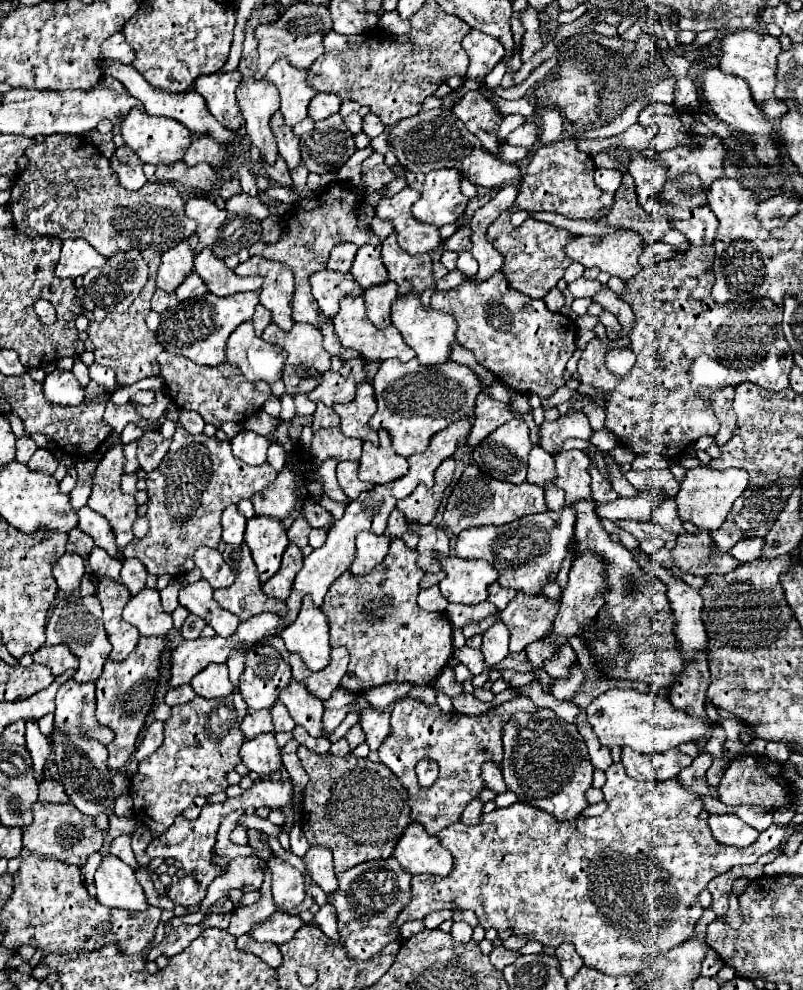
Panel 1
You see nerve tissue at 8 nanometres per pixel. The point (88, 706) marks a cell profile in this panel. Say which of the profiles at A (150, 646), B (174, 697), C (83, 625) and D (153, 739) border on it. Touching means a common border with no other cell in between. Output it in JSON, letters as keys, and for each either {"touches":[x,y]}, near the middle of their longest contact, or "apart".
{"A":{"touches":[97,718]},"B":"apart","C":{"touches":[82,683]},"D":"apart"}

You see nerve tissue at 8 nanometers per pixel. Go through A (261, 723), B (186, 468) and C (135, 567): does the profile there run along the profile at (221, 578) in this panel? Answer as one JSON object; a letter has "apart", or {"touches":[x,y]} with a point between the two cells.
{"A":"apart","B":{"touches":[200,547]},"C":"apart"}

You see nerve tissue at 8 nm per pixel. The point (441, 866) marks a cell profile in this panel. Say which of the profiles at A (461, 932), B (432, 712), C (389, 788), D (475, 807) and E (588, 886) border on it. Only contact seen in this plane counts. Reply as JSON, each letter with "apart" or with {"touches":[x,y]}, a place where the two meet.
{"A":"apart","B":{"touches":[424,828]},"C":{"touches":[399,838]},"D":"apart","E":{"touches":[452,861]}}

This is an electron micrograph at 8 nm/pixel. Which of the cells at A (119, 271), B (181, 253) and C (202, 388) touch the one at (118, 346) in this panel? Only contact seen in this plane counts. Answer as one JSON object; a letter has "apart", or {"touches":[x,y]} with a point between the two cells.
{"A":{"touches":[141,290]},"B":{"touches":[158,271]},"C":{"touches":[159,362]}}

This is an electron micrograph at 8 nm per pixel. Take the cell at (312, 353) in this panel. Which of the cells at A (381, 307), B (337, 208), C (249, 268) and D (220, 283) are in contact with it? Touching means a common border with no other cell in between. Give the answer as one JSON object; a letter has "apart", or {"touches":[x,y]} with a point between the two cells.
{"A":"apart","B":{"touches":[319,331]},"C":{"touches":[281,327]},"D":"apart"}

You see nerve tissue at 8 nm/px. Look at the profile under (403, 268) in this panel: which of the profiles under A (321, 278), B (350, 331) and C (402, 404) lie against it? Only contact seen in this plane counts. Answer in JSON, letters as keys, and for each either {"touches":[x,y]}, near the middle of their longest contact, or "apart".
{"A":"apart","B":"apart","C":"apart"}

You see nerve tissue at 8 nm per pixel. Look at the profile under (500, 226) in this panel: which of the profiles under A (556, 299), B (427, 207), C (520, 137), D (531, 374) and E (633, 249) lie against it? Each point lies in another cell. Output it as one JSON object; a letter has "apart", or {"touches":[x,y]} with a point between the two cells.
{"A":{"touches":[549,291]},"B":"apart","C":"apart","D":{"touches":[517,290]},"E":{"touches":[565,250]}}

